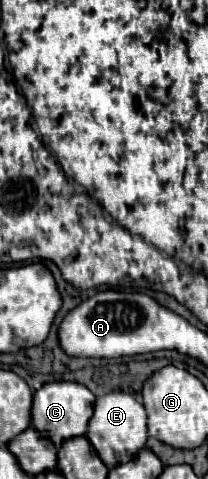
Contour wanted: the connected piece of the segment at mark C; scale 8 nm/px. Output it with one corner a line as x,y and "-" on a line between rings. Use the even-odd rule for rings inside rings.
70,381
46,383
34,393
32,427
40,433
40,437
48,437
56,447
60,447
62,441
86,433
88,419
92,417
94,399
96,397
80,383
70,383

